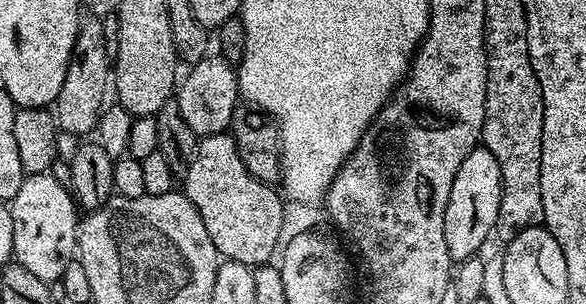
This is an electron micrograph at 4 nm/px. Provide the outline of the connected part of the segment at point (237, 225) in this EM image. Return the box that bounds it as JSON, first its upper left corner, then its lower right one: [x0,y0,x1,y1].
[182,134,285,268]

